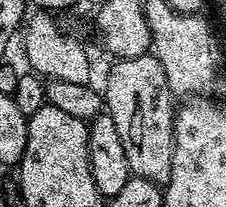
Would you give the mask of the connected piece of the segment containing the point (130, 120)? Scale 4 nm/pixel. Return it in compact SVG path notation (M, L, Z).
M152 53L122 58L112 64L114 66L105 78L103 106L111 120L115 120L115 128L123 140L123 152L127 152L129 173L135 178L164 184L171 176L171 160L175 152L175 98L169 92L163 64L159 64L159 60Z

